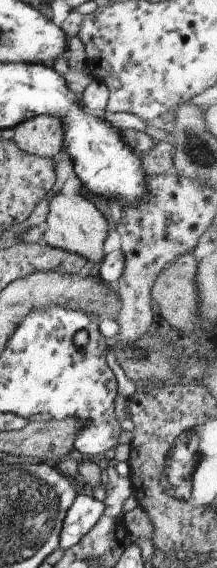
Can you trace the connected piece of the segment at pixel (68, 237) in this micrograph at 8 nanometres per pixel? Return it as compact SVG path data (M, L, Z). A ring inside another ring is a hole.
M57 193L49 197L49 213L43 225L42 237L47 244L85 257L90 266L102 262L111 245L111 226L99 209L80 193L73 196Z

